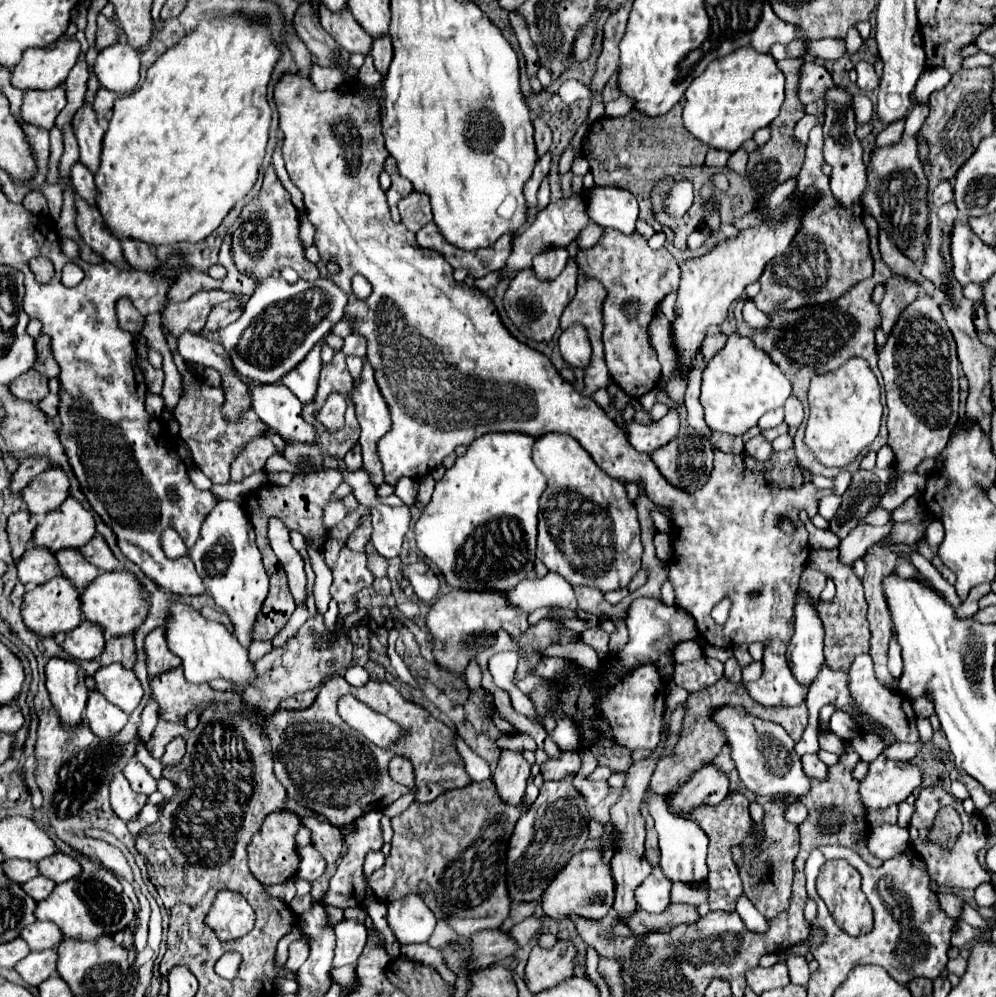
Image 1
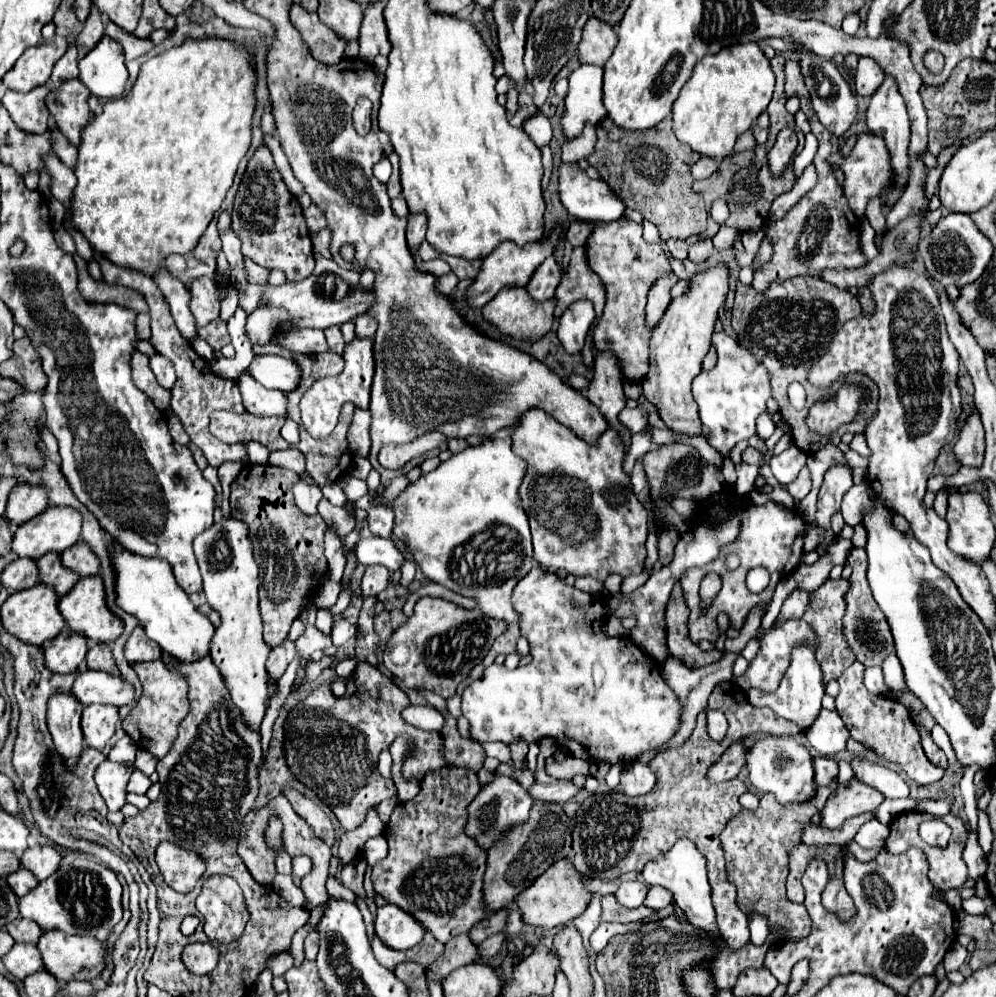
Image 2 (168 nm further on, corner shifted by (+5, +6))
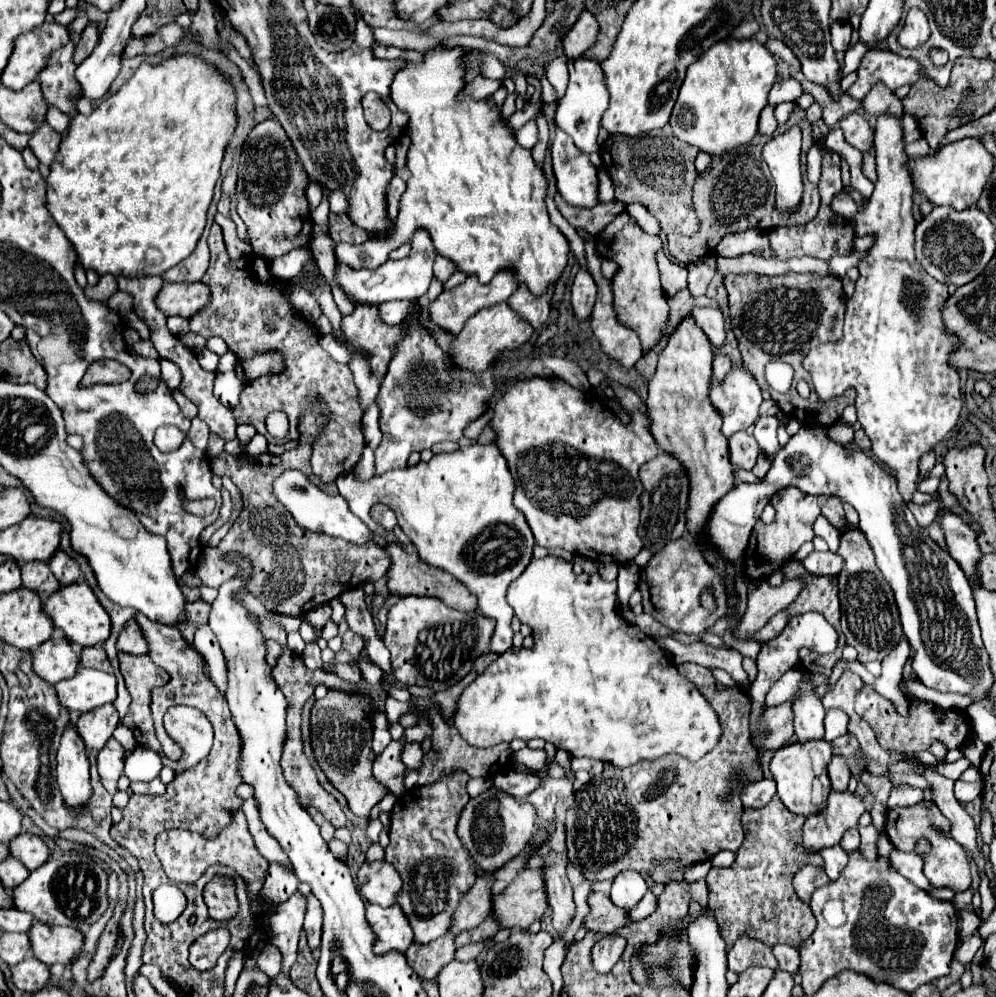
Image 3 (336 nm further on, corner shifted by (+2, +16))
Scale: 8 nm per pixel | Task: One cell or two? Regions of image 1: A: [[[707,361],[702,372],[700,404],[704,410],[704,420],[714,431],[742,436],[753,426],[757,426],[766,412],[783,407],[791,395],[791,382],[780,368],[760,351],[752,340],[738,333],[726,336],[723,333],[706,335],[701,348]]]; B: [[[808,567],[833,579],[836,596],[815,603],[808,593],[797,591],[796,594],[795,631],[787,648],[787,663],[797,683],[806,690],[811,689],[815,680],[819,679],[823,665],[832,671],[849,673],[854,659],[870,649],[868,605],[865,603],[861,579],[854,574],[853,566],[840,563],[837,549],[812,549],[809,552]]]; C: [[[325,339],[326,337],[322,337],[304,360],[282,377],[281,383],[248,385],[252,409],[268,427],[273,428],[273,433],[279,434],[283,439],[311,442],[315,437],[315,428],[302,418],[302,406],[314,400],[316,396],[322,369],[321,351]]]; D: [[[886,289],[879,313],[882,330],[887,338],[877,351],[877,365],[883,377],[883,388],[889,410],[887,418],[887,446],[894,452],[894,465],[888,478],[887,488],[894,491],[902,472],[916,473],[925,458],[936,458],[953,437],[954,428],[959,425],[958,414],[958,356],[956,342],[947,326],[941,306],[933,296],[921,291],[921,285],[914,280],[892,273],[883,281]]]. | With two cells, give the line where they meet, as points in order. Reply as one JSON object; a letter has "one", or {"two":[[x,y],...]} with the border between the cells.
{"A":{"two":[[727,337],[719,351],[707,361]]},"B":{"two":[[815,603],[815,614],[823,628],[822,652],[825,664]]},"C":{"two":[[281,383],[292,393],[303,403]]},"D":{"two":[[921,291],[899,312],[891,329],[886,334]]}}

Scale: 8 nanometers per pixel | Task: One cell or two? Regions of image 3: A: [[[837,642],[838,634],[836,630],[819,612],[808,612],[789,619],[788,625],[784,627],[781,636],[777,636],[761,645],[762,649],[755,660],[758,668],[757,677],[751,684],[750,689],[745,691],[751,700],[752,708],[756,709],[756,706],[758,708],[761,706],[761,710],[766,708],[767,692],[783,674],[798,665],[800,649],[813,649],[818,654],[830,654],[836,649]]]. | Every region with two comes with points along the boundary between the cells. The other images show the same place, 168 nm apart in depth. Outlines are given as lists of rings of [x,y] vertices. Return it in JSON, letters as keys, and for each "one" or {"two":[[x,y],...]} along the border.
{"A":"one"}

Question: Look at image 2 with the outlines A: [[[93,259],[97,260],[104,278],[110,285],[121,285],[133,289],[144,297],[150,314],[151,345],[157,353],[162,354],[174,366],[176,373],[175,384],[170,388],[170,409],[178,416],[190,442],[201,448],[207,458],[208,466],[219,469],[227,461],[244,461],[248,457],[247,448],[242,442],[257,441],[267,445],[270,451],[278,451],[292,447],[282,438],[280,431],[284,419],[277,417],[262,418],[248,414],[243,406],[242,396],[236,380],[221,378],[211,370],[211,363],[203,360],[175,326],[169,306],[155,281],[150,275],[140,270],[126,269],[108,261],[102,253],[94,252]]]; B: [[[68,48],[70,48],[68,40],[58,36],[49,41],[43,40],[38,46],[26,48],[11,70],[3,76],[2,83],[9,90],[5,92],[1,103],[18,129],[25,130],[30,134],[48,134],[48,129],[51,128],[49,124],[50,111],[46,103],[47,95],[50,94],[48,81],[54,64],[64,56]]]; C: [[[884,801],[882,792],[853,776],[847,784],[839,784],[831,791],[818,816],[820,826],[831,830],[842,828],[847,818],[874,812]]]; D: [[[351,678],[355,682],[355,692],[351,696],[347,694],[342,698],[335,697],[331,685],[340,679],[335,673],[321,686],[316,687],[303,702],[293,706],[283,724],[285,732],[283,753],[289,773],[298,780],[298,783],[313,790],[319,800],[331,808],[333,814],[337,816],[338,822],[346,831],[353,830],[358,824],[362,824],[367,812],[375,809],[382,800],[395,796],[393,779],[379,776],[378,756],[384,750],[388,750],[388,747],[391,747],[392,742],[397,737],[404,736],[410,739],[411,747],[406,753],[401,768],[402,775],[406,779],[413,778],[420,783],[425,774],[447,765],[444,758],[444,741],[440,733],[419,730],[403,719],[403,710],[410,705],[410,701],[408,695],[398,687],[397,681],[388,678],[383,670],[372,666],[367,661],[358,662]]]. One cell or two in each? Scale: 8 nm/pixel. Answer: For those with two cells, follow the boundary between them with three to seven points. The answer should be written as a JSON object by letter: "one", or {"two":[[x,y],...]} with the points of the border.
{"A":{"two":[[245,411],[215,410],[208,423],[208,429],[223,442],[241,443]]},"B":{"two":[[47,85],[37,85],[33,89],[24,92],[9,90]]},"C":"one","D":"one"}

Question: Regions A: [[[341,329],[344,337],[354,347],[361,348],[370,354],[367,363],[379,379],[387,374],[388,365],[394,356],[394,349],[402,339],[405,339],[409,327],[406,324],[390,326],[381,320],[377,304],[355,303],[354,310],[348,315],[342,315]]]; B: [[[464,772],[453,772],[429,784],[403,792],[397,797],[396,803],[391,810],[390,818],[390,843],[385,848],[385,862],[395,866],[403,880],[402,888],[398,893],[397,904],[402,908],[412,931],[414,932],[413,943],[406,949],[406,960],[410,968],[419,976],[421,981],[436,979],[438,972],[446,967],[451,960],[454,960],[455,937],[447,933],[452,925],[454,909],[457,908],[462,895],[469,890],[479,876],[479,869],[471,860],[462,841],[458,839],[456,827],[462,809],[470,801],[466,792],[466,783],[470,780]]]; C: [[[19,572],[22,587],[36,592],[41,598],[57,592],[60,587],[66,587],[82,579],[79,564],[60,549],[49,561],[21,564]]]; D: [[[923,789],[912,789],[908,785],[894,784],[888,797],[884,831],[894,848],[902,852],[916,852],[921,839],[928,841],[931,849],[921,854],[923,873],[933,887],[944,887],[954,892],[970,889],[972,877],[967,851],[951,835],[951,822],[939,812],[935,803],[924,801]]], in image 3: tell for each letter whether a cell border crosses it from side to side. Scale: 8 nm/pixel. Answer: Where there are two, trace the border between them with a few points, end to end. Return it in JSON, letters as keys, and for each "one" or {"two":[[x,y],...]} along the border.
{"A":"one","B":{"two":[[447,933],[424,944],[413,943]]},"C":{"two":[[48,561],[48,567],[60,586]]},"D":{"two":[[923,801],[912,805],[896,805],[890,808]]}}

